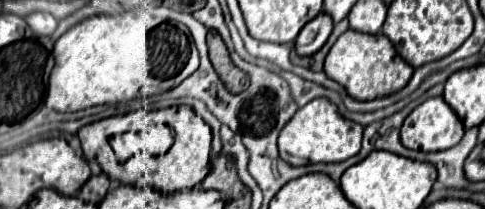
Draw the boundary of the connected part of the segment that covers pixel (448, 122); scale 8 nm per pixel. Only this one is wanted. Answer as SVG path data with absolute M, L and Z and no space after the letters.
M443 97L417 105L401 125L401 143L415 151L443 151L457 145L465 129Z

